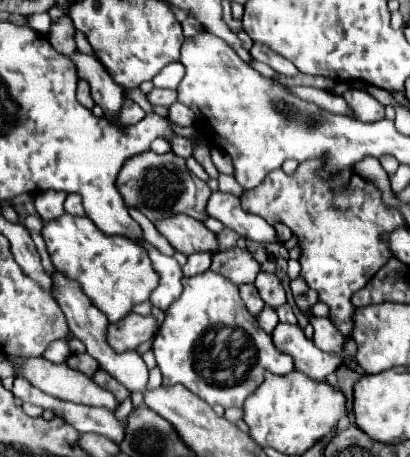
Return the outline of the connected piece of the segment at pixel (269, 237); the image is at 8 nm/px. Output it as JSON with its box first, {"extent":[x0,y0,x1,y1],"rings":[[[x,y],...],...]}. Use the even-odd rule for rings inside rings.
{"extent":[207,192,283,244],"rings":[[[213,192],[209,198],[209,204],[207,204],[207,212],[209,212],[209,216],[223,222],[225,228],[235,230],[239,236],[243,236],[247,240],[283,244],[283,242],[279,242],[275,228],[269,222],[265,222],[263,218],[245,212],[241,208],[239,198],[233,194]]]}

